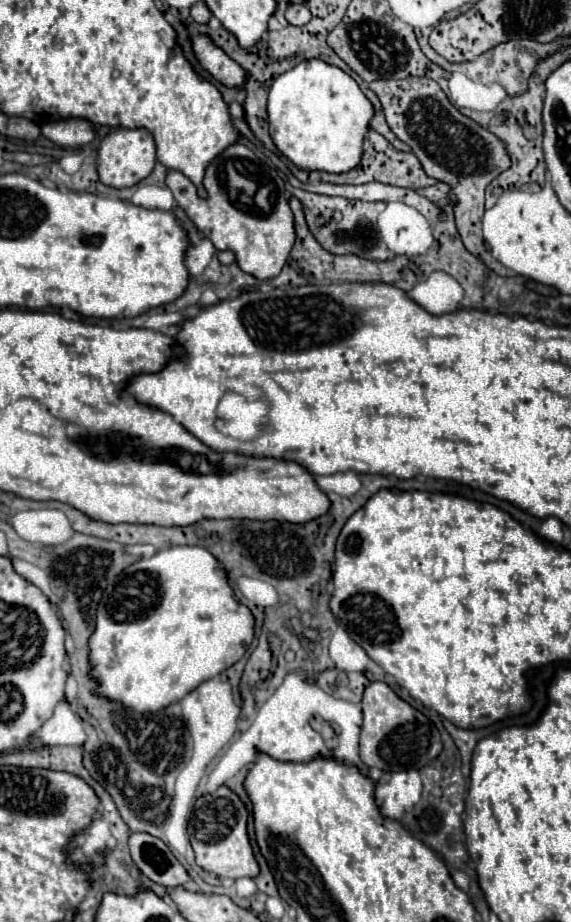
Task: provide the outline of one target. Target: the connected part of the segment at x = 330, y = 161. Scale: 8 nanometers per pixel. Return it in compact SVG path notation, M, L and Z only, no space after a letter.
M320 59L302 61L280 75L268 95L270 137L278 151L302 171L348 173L362 161L364 137L370 131L374 107L358 83L340 67Z

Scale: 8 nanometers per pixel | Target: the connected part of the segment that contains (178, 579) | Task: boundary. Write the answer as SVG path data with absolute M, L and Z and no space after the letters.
M170 547L170 549L162 549L158 553L154 553L152 557L144 557L136 563L132 563L128 569L124 569L124 573L118 577L118 581L104 593L100 605L98 605L98 613L96 613L96 631L90 637L90 665L92 665L92 677L96 677L100 681L98 693L112 697L114 701L122 701L124 705L136 709L136 711L160 711L164 707L168 707L170 703L180 701L186 693L190 693L192 689L196 689L196 685L200 685L202 681L208 681L216 675L220 675L224 669L232 667L250 647L254 639L254 615L252 611L242 605L236 595L234 589L228 583L228 575L224 569L220 569L220 561L204 547Z

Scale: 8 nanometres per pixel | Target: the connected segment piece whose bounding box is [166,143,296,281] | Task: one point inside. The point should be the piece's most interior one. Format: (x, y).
(243, 213)

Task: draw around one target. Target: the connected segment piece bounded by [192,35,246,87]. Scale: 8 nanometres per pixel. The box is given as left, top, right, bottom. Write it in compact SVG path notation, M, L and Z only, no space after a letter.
M192 35L192 43L200 65L208 73L212 73L226 87L244 87L244 69L236 61L232 61L220 47L216 47L208 35Z

